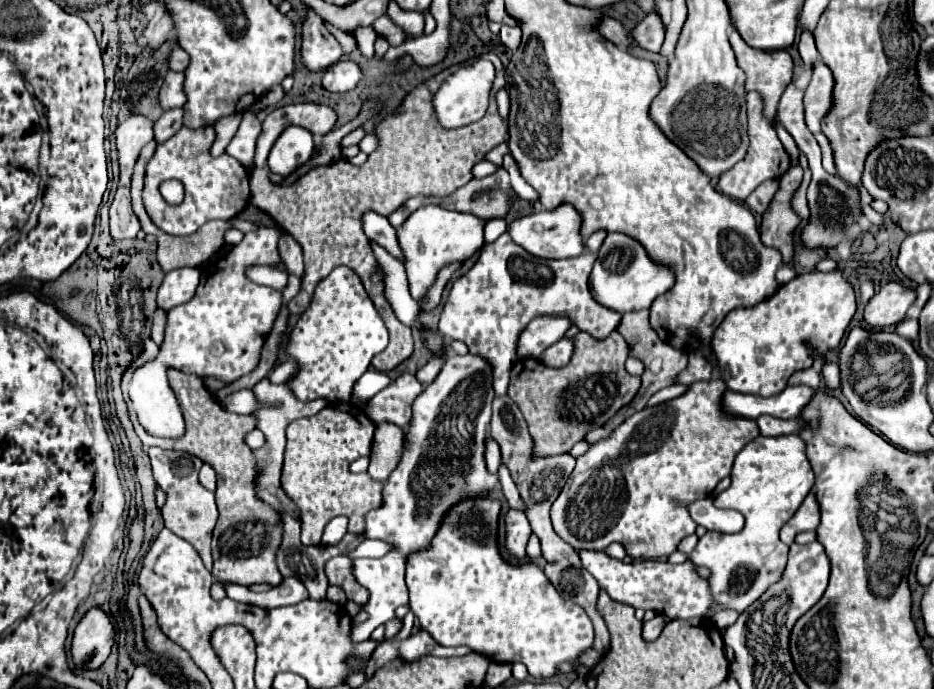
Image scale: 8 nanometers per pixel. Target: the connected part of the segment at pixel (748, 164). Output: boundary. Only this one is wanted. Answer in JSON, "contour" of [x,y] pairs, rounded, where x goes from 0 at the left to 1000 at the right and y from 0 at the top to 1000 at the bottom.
{"contour":[[[801,135],[799,138],[799,155],[801,155],[801,199],[803,199],[803,213],[801,213],[801,222],[794,234],[790,234],[782,248],[777,248],[771,263],[769,263],[769,271],[775,283],[779,283],[782,289],[788,289],[788,292],[797,292],[814,266],[822,263],[822,260],[833,260],[842,251],[842,245],[846,242],[846,228],[844,222],[839,219],[831,190],[829,190],[829,181],[827,176],[818,167],[818,147],[812,135]]]}

